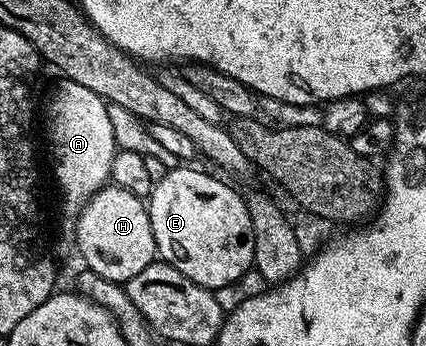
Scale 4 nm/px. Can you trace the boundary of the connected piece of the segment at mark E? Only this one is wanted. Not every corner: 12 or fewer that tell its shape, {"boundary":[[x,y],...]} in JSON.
{"boundary":[[168,169],[146,202],[155,252],[220,291],[252,272],[244,194]]}

